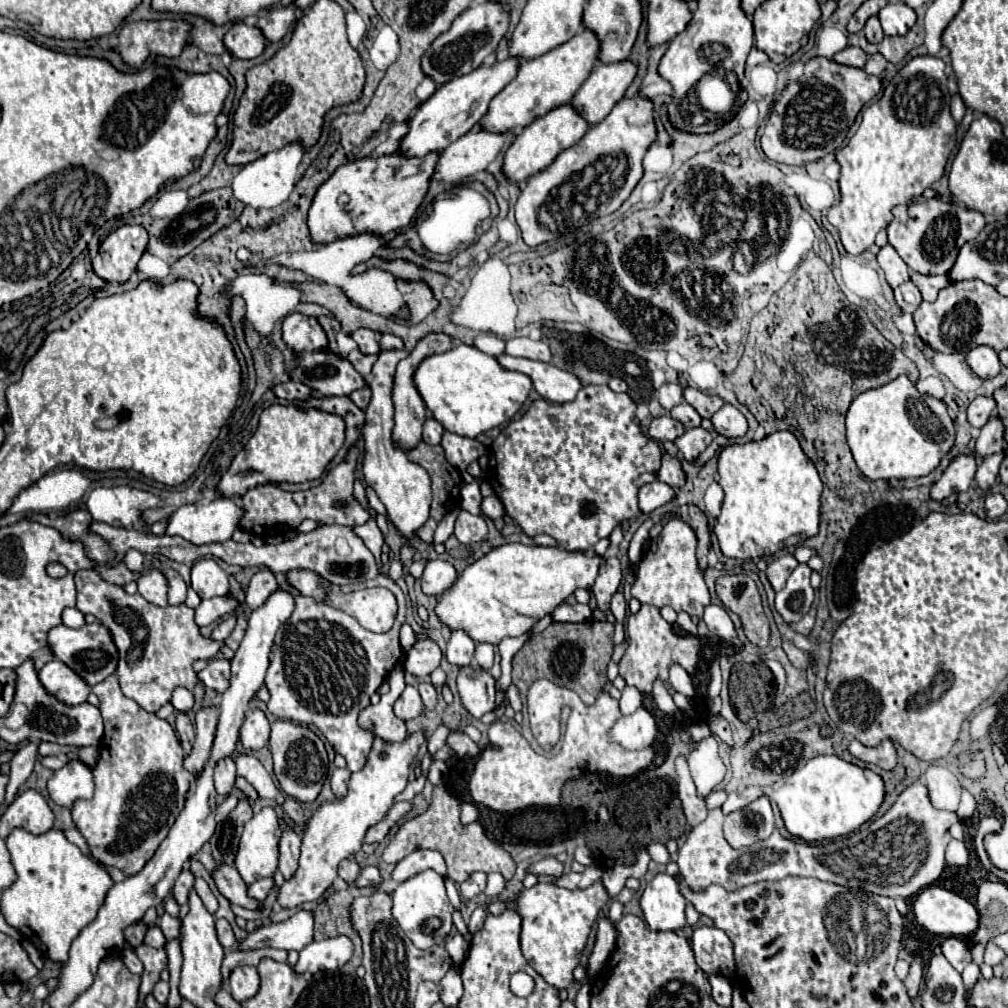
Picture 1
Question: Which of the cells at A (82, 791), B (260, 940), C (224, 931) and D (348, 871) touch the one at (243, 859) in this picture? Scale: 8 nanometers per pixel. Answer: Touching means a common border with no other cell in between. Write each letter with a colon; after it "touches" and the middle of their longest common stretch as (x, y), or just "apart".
A: apart
B: apart
C: apart
D: apart

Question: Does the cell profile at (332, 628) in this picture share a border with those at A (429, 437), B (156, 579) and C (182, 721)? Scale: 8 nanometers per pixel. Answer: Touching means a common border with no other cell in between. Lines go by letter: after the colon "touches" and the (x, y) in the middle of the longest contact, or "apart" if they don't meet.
A: apart
B: apart
C: apart

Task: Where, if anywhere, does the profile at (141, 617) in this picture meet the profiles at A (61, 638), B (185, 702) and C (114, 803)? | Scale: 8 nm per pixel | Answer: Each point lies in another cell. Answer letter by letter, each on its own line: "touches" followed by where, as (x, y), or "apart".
A: touches (112, 643)
B: touches (176, 688)
C: touches (131, 697)

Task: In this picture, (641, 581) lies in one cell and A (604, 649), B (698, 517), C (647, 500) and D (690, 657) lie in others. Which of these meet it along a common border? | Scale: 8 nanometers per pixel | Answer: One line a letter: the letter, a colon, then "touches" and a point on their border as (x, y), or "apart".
A: apart
B: touches (695, 536)
C: apart
D: touches (651, 604)

